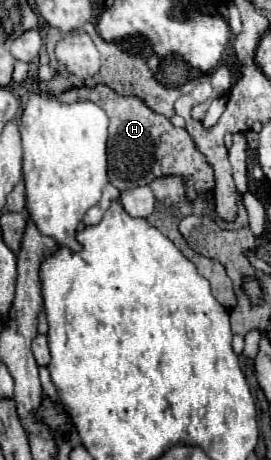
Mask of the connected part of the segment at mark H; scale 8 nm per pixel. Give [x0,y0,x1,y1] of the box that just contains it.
[58,84,214,202]

